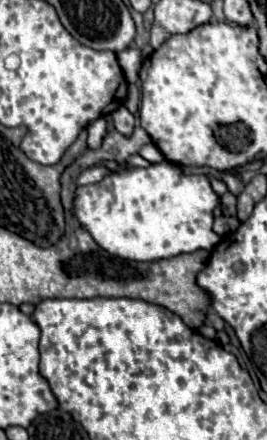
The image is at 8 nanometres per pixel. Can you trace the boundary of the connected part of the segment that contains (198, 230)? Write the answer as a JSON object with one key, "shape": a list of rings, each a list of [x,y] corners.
{"shape":[[[162,161],[148,165],[146,169],[110,173],[96,185],[78,187],[74,211],[82,227],[86,227],[94,241],[110,255],[126,261],[158,261],[182,253],[194,253],[198,249],[210,251],[220,241],[220,237],[212,231],[212,209],[216,207],[216,203],[218,197],[204,175],[184,175],[180,167]]]}

